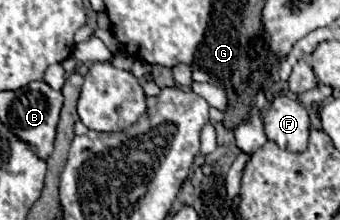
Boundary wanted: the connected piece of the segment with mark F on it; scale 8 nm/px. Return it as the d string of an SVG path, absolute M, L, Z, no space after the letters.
M279 95L263 113L265 135L287 151L305 151L309 139L309 113L293 97Z

